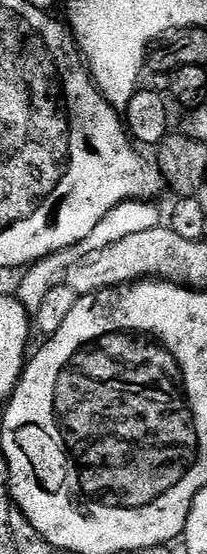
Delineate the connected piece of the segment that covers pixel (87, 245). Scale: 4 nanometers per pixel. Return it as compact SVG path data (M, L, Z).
M136 199L118 204L118 206L111 210L109 214L93 228L93 232L89 234L87 238L71 247L63 248L59 252L46 256L44 259L35 261L34 264L30 265L22 273L22 276L24 276L19 284L19 292L17 291L17 298L22 302L28 313L34 314L39 312L49 291L66 283L69 270L72 269L74 265L85 260L86 257L91 256L93 253L100 252L100 250L111 246L114 242L121 241L123 238L129 238L132 234L138 234L140 231L160 227L163 222L163 220L161 220L161 214L157 209L151 207L155 206L152 206L146 201L138 201Z

